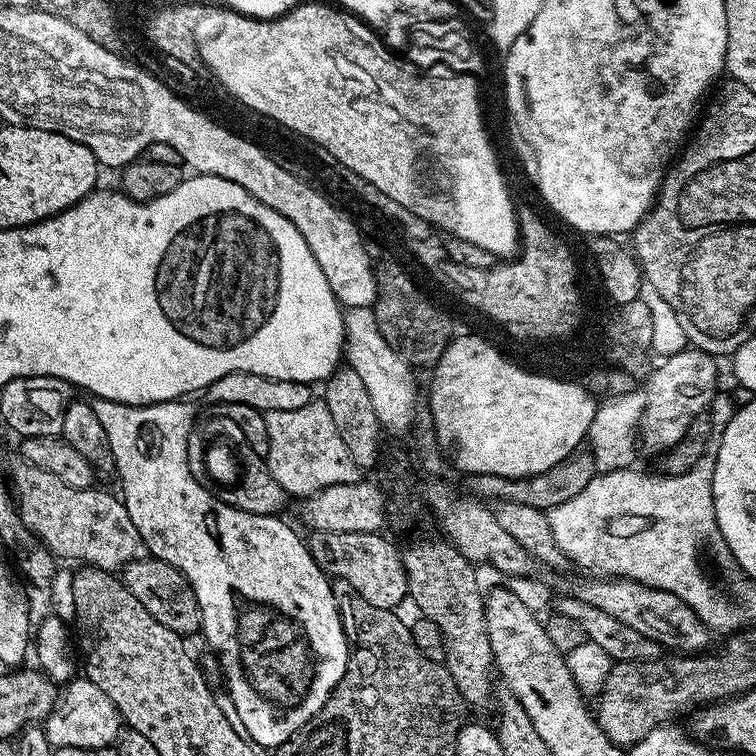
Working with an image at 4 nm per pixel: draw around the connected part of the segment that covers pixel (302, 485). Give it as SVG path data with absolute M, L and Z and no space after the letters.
M313 399L312 403L302 406L298 410L274 410L265 412L266 426L268 427L268 455L266 463L268 473L286 490L289 497L303 498L313 496L318 490L326 486L339 484L354 484L358 479L356 463L350 458L350 450L346 450L342 438L338 438L338 430L334 430L334 418L330 418L330 410L325 406L323 399Z

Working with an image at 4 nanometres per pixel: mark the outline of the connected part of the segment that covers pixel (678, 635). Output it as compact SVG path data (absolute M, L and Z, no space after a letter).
M592 578L596 580L576 580L570 588L570 594L582 602L590 602L590 606L598 606L598 610L606 610L606 614L614 614L618 622L626 622L638 630L638 634L646 634L646 638L657 640L668 650L679 650L684 654L703 653L714 639L713 633L701 622L694 610L678 598L678 594L670 594L666 590L651 588L639 584L637 580L623 578Z

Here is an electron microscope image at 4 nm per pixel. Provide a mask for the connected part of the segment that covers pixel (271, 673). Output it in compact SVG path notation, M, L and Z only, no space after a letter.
M184 398L167 400L161 404L123 404L97 399L94 407L99 420L102 421L102 427L110 438L110 450L116 459L115 475L120 476L121 490L119 491L122 493L126 510L130 514L130 522L138 526L138 534L142 534L142 542L147 546L149 553L156 559L176 567L188 580L201 610L202 635L204 634L208 639L209 646L216 651L216 656L220 659L220 668L224 671L225 682L228 683L224 683L226 691L234 700L235 709L238 712L239 727L243 729L247 739L253 745L261 749L264 747L266 750L273 750L308 724L322 710L331 692L338 686L341 669L345 668L348 660L348 642L341 631L338 601L332 592L333 581L328 573L321 570L320 564L312 557L312 551L308 549L302 536L300 540L299 534L286 521L280 520L284 518L279 515L259 516L250 514L246 510L238 510L222 502L219 495L211 496L211 491L207 487L199 485L194 480L194 475L190 474L190 466L187 464L187 440L198 419L196 419L195 406L188 403L192 402Z

